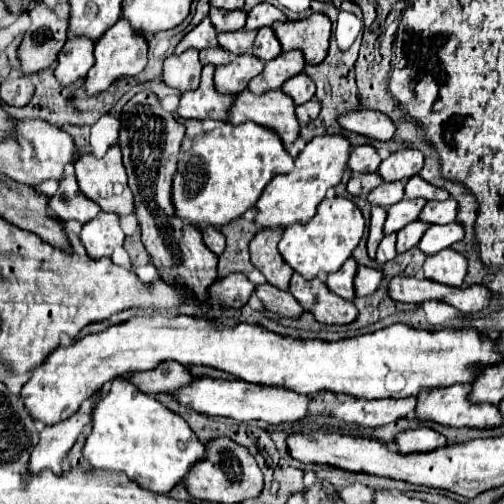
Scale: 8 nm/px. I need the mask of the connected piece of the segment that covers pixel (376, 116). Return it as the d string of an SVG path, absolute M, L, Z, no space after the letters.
M360 110L360 112L348 112L340 116L340 126L346 130L352 130L356 134L362 134L372 140L390 140L396 132L396 126L392 124L390 116L378 110Z

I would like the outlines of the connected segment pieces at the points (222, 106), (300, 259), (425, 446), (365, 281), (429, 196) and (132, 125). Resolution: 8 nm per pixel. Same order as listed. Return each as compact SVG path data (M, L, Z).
M214 64L204 66L200 86L192 92L184 92L178 114L182 118L214 118L214 120L226 120L228 112L236 100L236 94L220 94L214 86Z
M334 196L334 198L324 198L318 204L316 216L310 222L306 224L296 222L288 226L278 244L278 250L282 258L294 268L294 272L310 280L316 276L336 272L346 262L346 258L352 256L362 234L364 234L364 216L360 208L350 198Z
M420 426L416 430L406 430L406 432L398 434L396 444L398 444L400 454L420 454L420 452L424 454L424 452L432 452L436 448L446 446L448 440L440 432L436 432L428 426Z
M358 266L356 272L356 280L354 280L354 288L356 288L356 296L368 296L372 292L376 292L382 284L382 270L380 268L368 268L368 266Z
M412 176L406 182L404 192L406 192L408 198L426 198L426 200L446 200L446 198L450 198L450 192L446 192L444 188L438 188L438 186L428 184L420 176Z
M148 90L138 92L132 100L126 102L120 122L118 146L124 154L128 184L134 194L136 218L142 228L142 242L152 256L158 274L166 282L184 284L200 302L204 302L206 288L218 278L218 256L206 248L200 228L178 218L172 204L172 178L186 128L170 112L166 112L156 94Z

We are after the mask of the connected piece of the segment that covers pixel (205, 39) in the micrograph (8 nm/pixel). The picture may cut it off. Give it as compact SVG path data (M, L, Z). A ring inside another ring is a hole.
M204 18L194 30L190 30L176 46L176 54L182 54L184 50L188 48L196 48L196 50L204 50L204 48L214 48L218 46L218 40L216 40L216 28L214 24Z

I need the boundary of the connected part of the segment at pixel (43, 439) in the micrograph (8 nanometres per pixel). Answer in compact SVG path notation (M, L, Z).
M76 412L68 420L60 424L46 426L40 432L40 440L36 448L32 450L30 464L28 464L28 476L34 476L46 468L50 468L54 474L62 474L64 460L74 446L76 438L84 432L84 426L90 422L88 414Z

